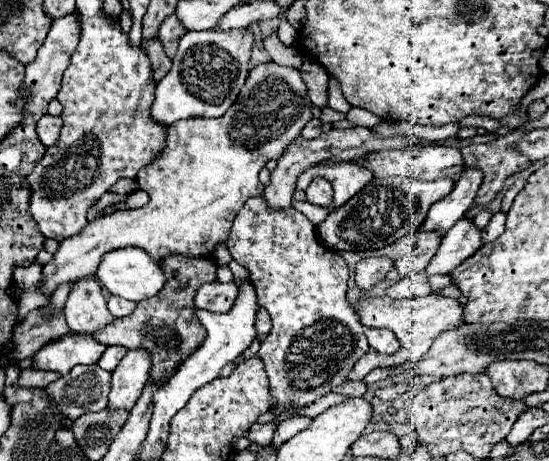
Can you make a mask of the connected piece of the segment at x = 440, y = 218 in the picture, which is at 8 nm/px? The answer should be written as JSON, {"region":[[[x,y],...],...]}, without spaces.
{"region":[[[476,169],[464,171],[454,191],[430,207],[428,217],[422,223],[422,227],[416,231],[416,235],[420,231],[434,231],[440,237],[444,237],[452,229],[452,225],[458,219],[462,219],[464,213],[470,209],[480,183],[482,183],[482,173],[478,173]]]}

